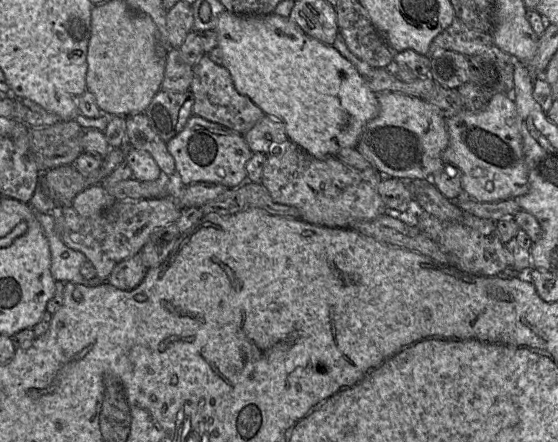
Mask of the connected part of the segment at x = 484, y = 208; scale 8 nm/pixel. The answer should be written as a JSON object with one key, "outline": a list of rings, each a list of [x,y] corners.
{"outline":[[[460,197],[458,200],[451,201],[454,201],[464,212],[494,222],[503,218],[513,218],[517,212],[522,210],[514,199],[497,202],[477,202],[471,198]]]}

